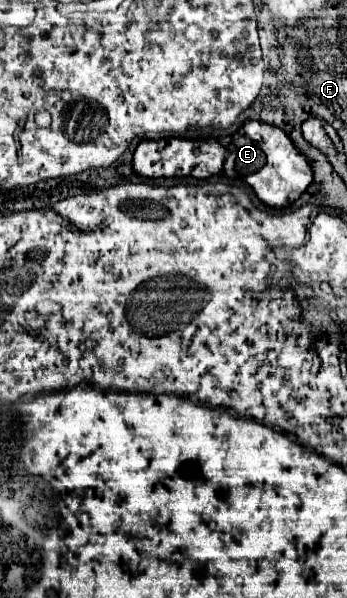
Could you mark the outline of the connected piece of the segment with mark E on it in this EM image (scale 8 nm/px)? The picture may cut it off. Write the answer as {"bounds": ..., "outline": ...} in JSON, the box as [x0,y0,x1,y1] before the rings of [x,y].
{"bounds":[134,121,314,207],"outline":[[[246,121],[238,133],[234,133],[228,139],[218,139],[212,143],[198,143],[192,139],[158,139],[158,141],[142,141],[136,151],[134,151],[134,171],[142,177],[150,177],[150,179],[158,179],[158,177],[188,177],[194,175],[196,179],[208,179],[208,177],[240,177],[244,179],[254,193],[258,195],[260,201],[264,201],[270,207],[288,207],[290,203],[294,203],[304,191],[306,187],[312,183],[314,173],[312,173],[312,165],[308,161],[308,157],[304,157],[292,143],[292,139],[276,125],[268,125],[262,121]]]}

